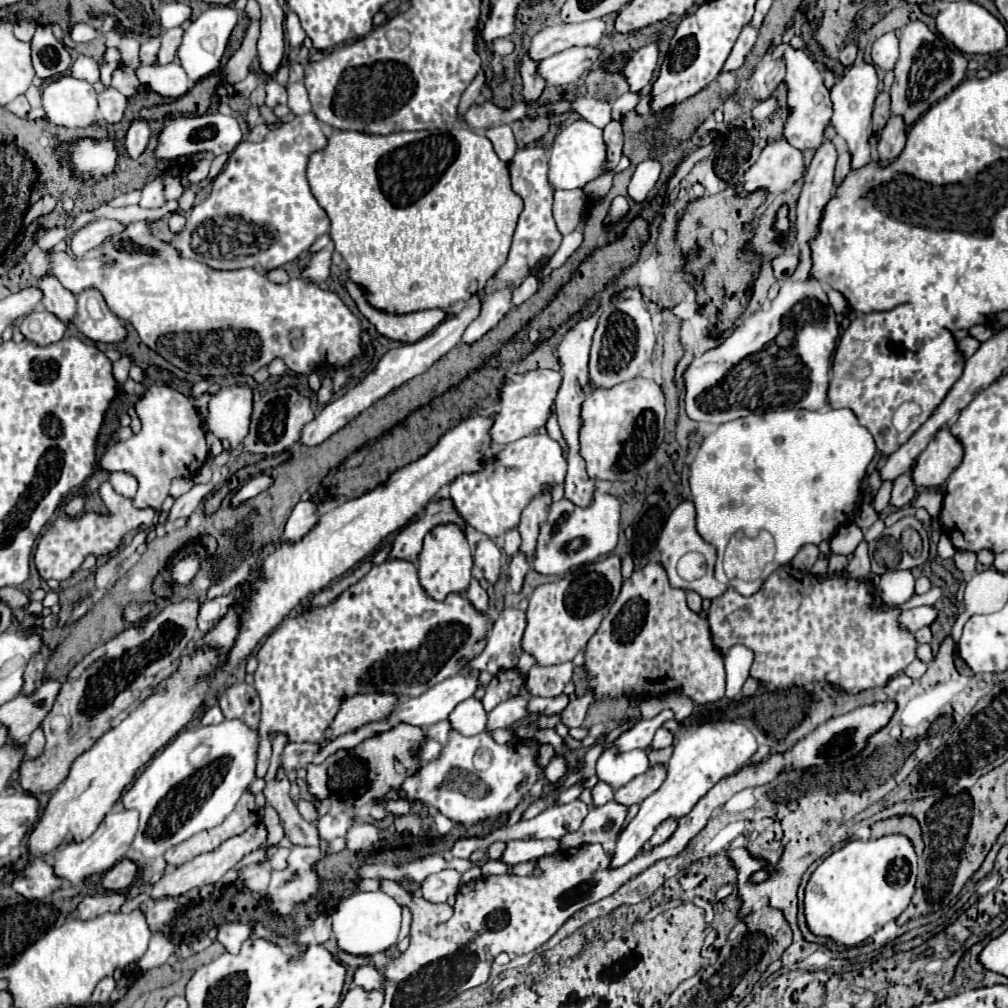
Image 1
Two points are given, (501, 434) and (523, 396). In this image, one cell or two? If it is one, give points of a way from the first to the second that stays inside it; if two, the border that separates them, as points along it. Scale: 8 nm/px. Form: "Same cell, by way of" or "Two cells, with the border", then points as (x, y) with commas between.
Same cell, by way of (495, 433), (507, 415)

